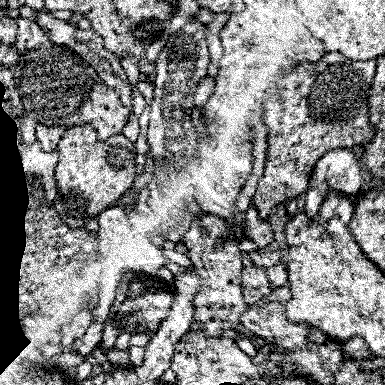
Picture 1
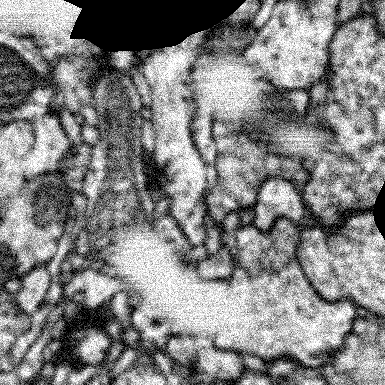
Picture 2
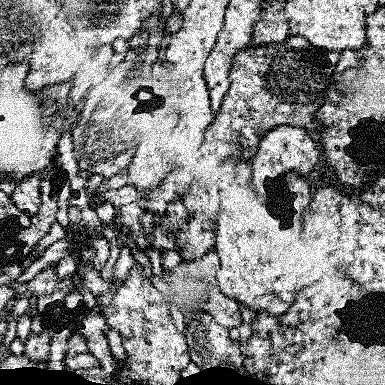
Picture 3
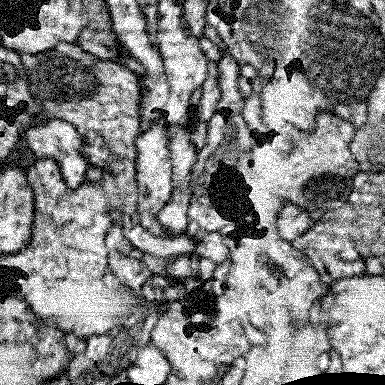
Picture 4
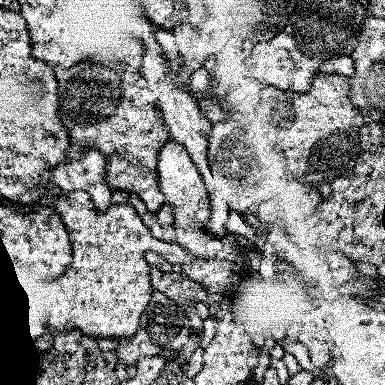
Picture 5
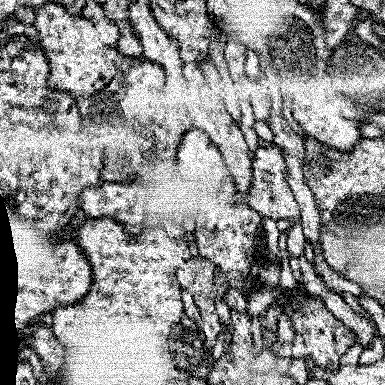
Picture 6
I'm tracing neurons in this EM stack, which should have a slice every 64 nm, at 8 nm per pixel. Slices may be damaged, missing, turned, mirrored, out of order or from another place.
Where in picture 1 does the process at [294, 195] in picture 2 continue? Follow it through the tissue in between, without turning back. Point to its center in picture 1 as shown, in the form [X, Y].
[334, 170]

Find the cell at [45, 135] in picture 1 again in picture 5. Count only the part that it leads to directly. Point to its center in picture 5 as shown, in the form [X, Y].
[340, 65]

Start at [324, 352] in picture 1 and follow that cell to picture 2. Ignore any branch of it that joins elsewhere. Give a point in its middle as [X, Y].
[253, 384]

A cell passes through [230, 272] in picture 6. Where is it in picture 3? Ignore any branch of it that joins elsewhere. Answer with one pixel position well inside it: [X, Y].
[187, 50]

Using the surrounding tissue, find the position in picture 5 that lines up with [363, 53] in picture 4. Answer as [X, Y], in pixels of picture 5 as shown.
[347, 19]

